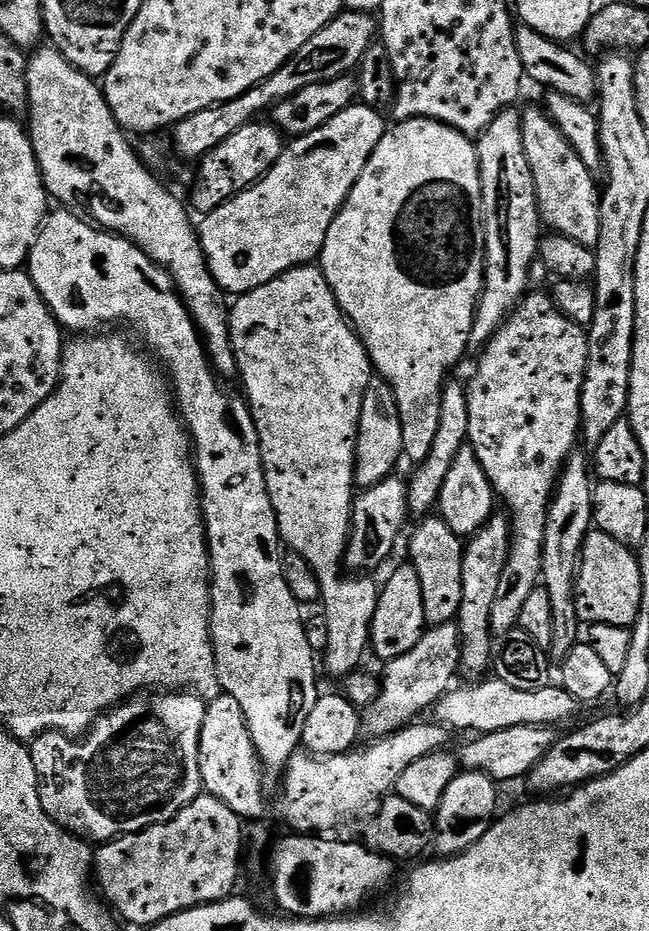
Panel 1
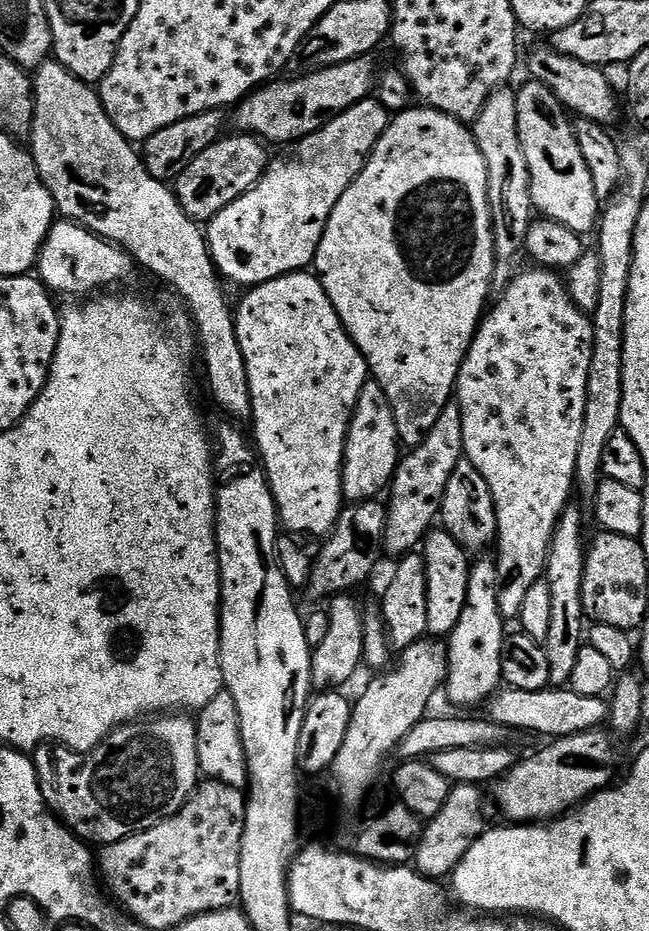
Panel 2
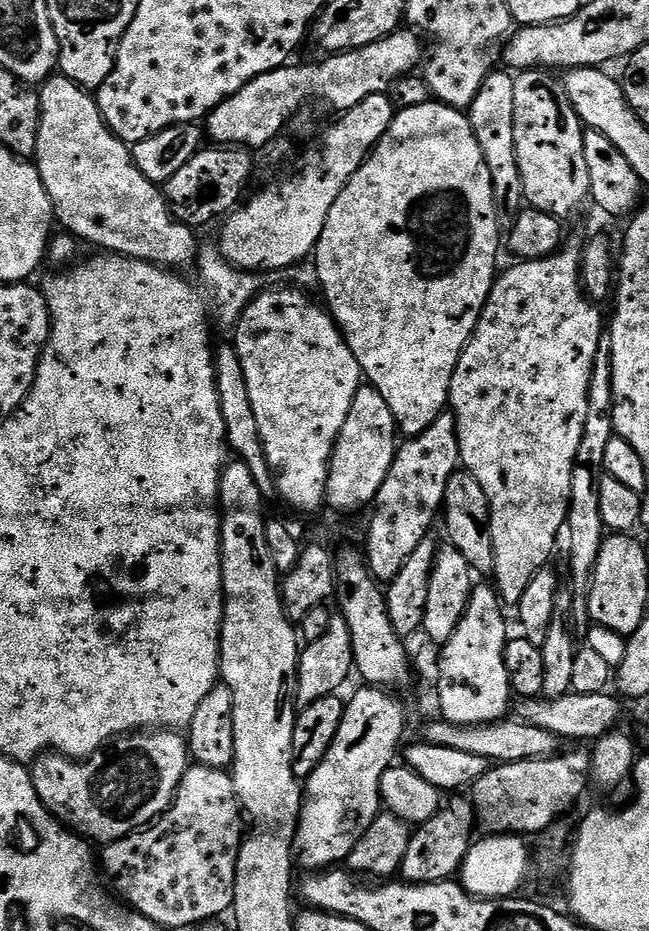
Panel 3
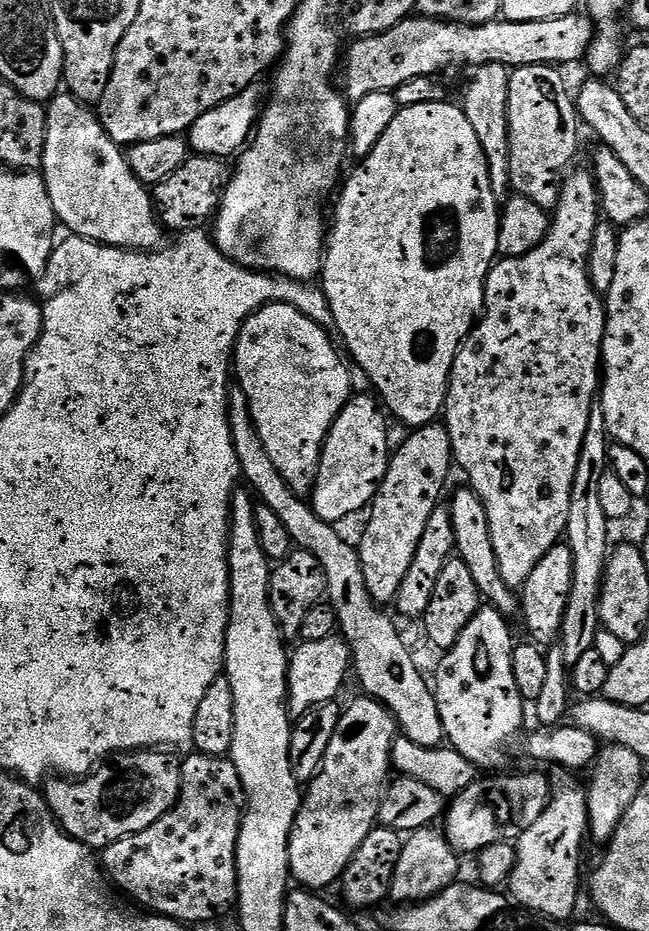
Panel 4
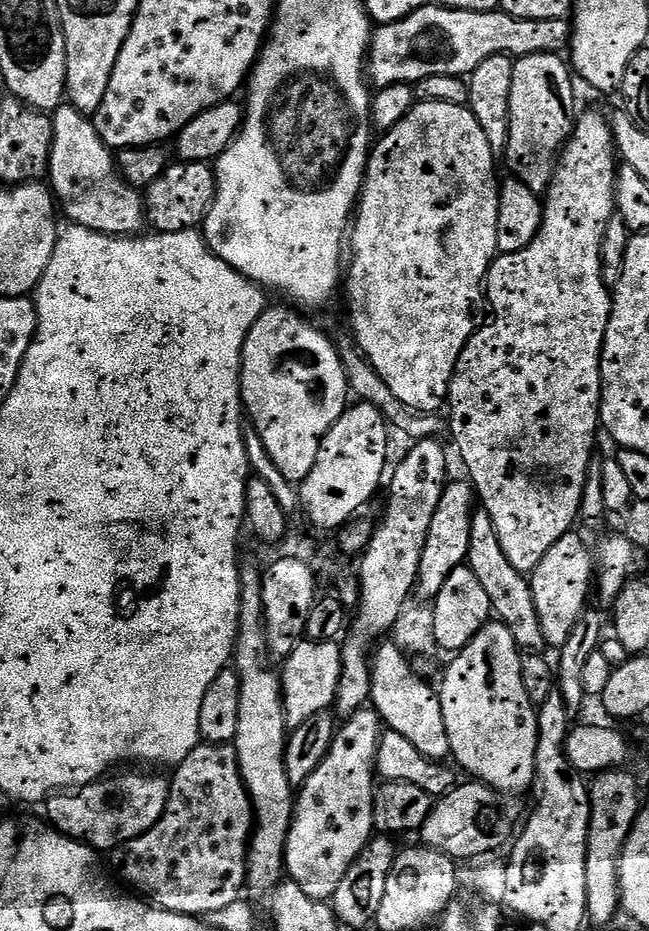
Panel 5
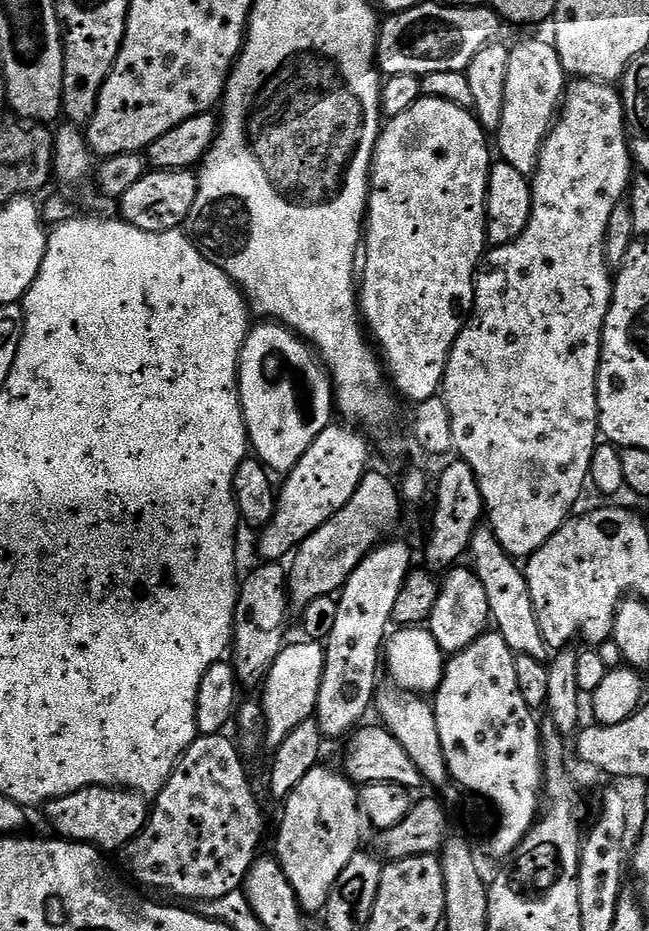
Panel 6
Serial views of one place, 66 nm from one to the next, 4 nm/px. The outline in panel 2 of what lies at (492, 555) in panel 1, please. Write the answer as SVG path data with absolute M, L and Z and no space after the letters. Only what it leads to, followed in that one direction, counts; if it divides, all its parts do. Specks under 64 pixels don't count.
M495 559L480 560L468 569L468 589L466 606L458 626L447 637L448 678L446 693L448 700L458 707L472 708L475 704L483 705L496 695L502 684L502 646L506 639L506 621L500 615L498 606L498 585L496 585Z

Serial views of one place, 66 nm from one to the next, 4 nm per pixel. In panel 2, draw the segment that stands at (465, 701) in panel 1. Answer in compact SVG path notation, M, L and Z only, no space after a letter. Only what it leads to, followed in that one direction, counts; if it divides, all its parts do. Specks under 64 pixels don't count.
M549 686L533 692L505 687L487 701L486 716L509 730L521 728L524 732L548 736L544 738L559 738L579 732L597 731L608 719L608 705L609 701L604 696L578 694L568 686Z

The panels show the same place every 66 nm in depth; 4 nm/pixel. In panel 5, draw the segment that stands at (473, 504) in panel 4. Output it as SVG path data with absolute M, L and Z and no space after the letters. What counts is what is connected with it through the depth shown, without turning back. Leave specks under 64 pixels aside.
M483 510L473 511L470 526L470 548L466 566L482 582L486 594L490 598L493 617L514 634L514 642L521 650L540 650L545 647L542 624L538 622L538 612L534 606L534 596L529 577L525 573L514 570L506 554L502 554L502 542L498 542L498 534L494 530L494 522L490 514Z

